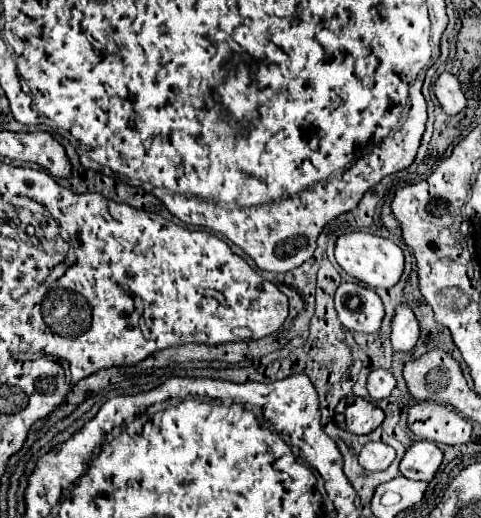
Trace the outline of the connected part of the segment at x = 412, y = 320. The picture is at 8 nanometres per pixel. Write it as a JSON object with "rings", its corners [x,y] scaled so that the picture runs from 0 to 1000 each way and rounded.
{"rings":[[[844,583],[823,591],[815,610],[815,668],[819,676],[857,676],[869,656],[869,622]]]}

